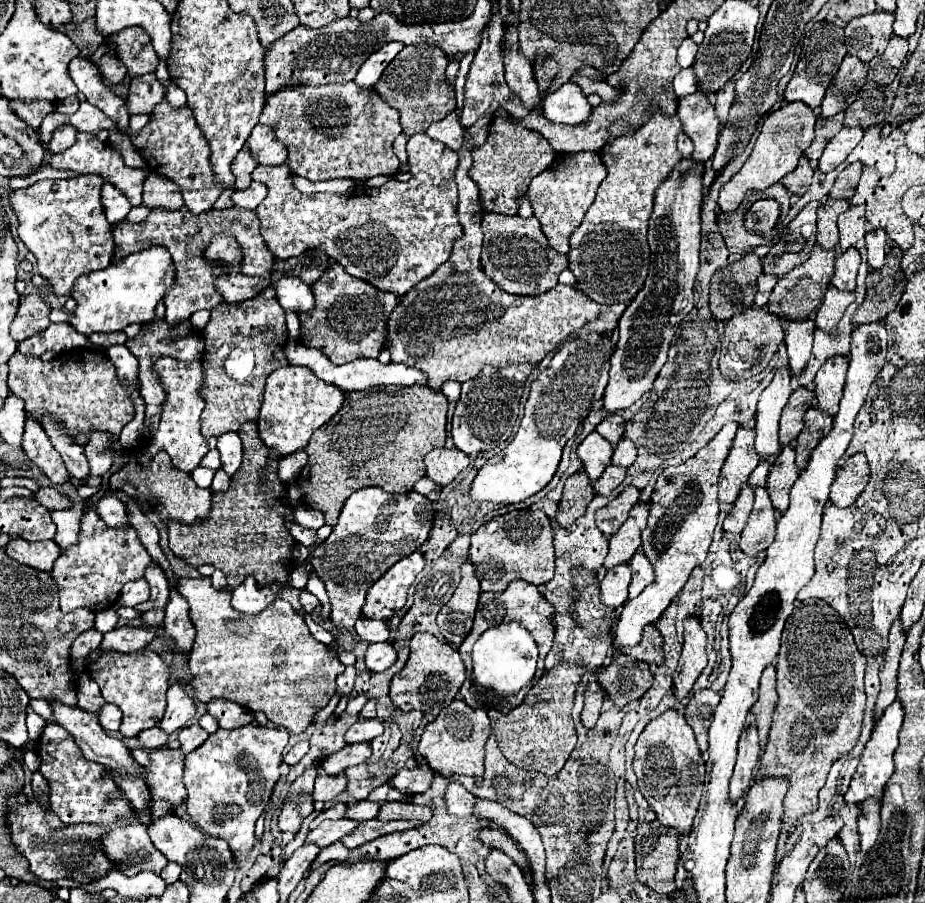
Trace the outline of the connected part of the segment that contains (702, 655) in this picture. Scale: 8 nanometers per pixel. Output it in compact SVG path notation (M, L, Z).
M688 618L684 622L684 644L682 656L674 674L674 694L678 700L686 698L696 682L696 678L706 668L706 634L700 626L700 618Z

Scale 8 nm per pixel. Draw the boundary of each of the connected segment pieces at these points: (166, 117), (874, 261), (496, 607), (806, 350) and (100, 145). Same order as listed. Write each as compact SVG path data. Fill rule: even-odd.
M164 98L154 108L154 112L150 114L150 122L140 132L132 132L128 128L124 130L124 134L130 136L134 148L142 154L150 172L166 176L174 184L178 184L184 196L184 204L192 214L208 212L214 206L214 202L222 194L222 184L214 180L214 170L210 166L210 146L204 140L204 134L198 128L194 114L188 106L174 108Z
M882 228L866 234L866 250L868 250L868 264L872 268L882 268L886 258L886 234Z
M516 580L512 582L504 592L482 592L480 596L480 604L478 604L478 610L476 610L476 618L474 618L474 628L472 632L466 636L466 640L460 644L460 652L472 652L472 646L474 646L474 640L478 640L478 636L482 632L486 632L488 628L492 626L498 626L502 622L522 622L530 632L532 636L536 638L536 644L540 648L540 654L548 654L550 646L552 646L552 640L554 640L554 630L556 630L556 622L554 622L554 608L552 604L538 592L538 588L534 584L528 584L528 582L522 582L522 580Z
M790 320L786 328L786 348L790 356L790 370L800 374L806 362L810 360L812 350L812 336L814 336L814 320Z
M78 134L76 136L76 144L64 152L58 152L52 156L50 160L52 168L64 168L64 170L74 170L78 174L98 174L104 180L108 180L110 184L114 184L118 190L124 192L124 196L128 196L132 206L140 206L142 204L142 184L146 178L144 170L136 170L136 168L126 168L122 156L118 156L118 152L108 144L108 142L100 142L96 136L90 134Z

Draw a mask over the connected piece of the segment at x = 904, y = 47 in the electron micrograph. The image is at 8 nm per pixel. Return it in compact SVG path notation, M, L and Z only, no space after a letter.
M892 36L884 54L870 60L868 78L874 80L876 84L882 84L882 86L892 84L898 70L902 68L902 62L904 62L906 54L908 54L908 40Z

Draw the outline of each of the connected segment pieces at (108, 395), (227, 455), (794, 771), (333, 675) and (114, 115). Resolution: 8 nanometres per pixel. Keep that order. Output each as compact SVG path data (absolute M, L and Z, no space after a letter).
M76 348L58 354L50 362L44 362L38 356L22 356L20 352L14 352L8 366L8 386L12 394L22 396L26 402L26 414L32 420L40 420L42 414L54 414L56 420L70 432L74 444L84 446L94 430L108 432L110 442L116 442L122 428L134 418L130 392L118 380L114 364L106 360L102 350Z
M228 432L222 434L218 438L218 452L222 456L222 470L232 476L242 462L242 444L240 444L240 436L236 432Z
M806 600L786 620L776 668L780 700L760 756L758 778L770 778L772 774L790 780L780 830L780 836L788 838L796 820L818 808L818 792L832 764L846 756L858 742L866 702L866 658L858 652L850 628L830 604Z
M184 578L178 580L180 594L190 604L190 618L196 626L196 640L190 652L190 670L192 670L192 686L194 696L200 702L212 702L216 698L236 702L252 712L262 710L270 722L280 728L286 728L292 734L302 734L316 712L322 710L334 692L334 680L346 670L340 664L338 656L330 652L324 644L320 644L308 630L304 618L294 612L294 608L286 600L274 600L270 608L264 608L258 614L242 614L230 606L232 594L228 590L216 590L210 578Z
M80 56L80 58L72 60L70 62L70 76L90 104L100 108L106 116L110 116L118 124L120 130L128 128L130 114L126 110L126 102L122 102L122 98L118 98L110 90L110 86L106 86L98 68L88 58Z

